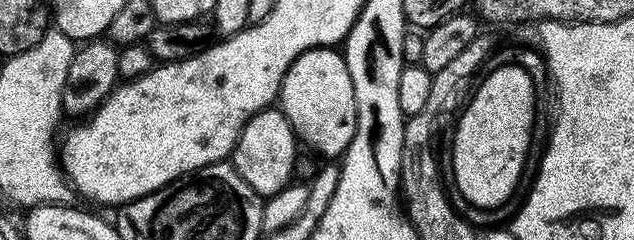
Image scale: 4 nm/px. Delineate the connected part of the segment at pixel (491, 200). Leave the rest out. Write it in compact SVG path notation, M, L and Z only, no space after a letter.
M515 65L492 69L485 75L487 77L479 83L474 98L467 103L454 133L454 185L468 204L478 209L494 209L513 195L522 169L527 168L526 156L536 128L536 90L529 73Z

